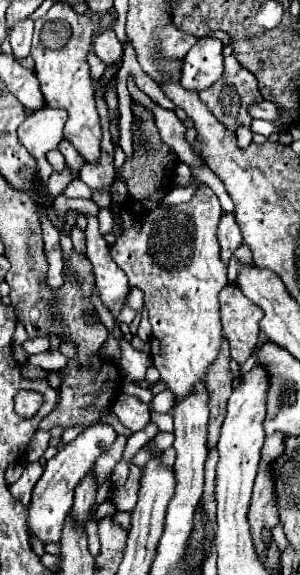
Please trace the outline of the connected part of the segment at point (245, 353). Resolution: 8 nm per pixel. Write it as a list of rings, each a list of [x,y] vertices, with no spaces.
[[[228,284],[220,292],[220,314],[224,336],[230,342],[232,358],[242,364],[250,358],[258,342],[258,322],[262,320],[264,312],[246,296],[242,296],[236,284]]]

